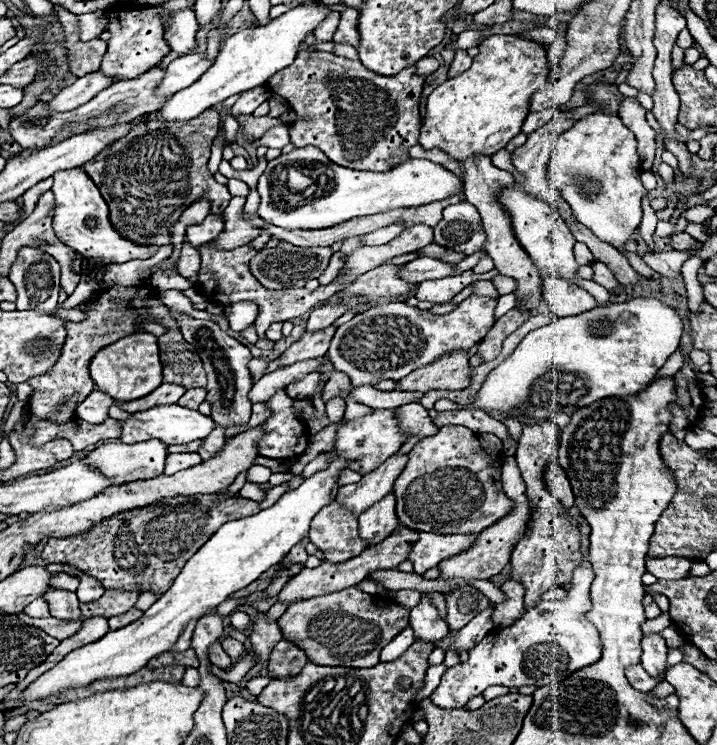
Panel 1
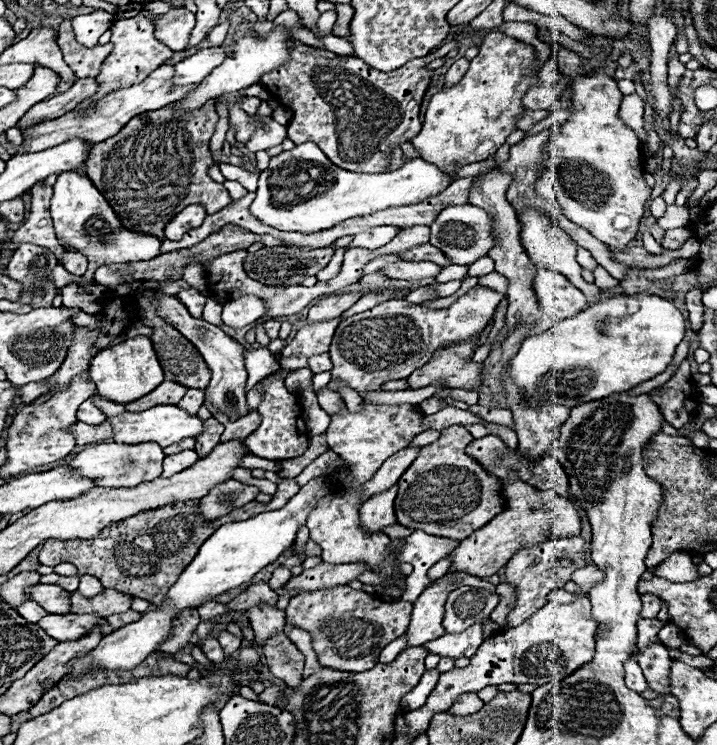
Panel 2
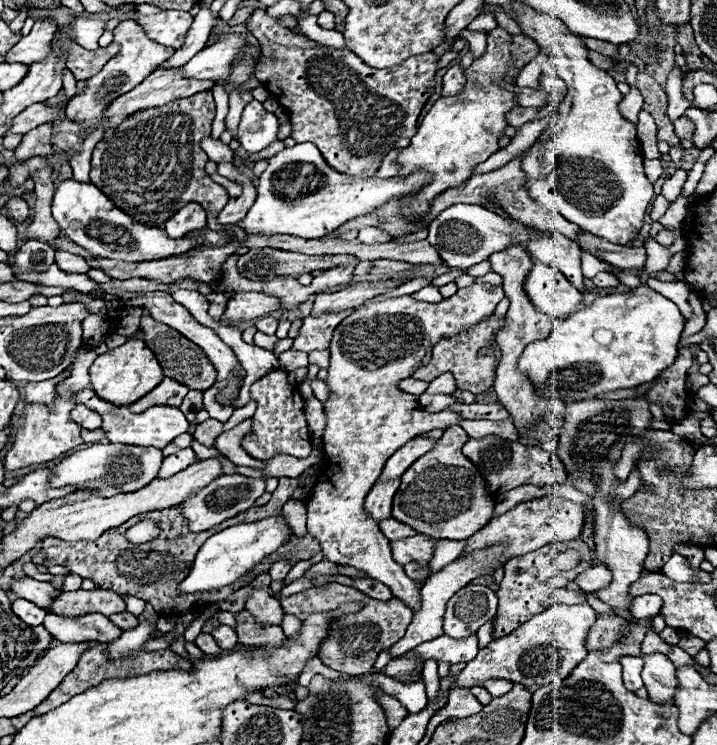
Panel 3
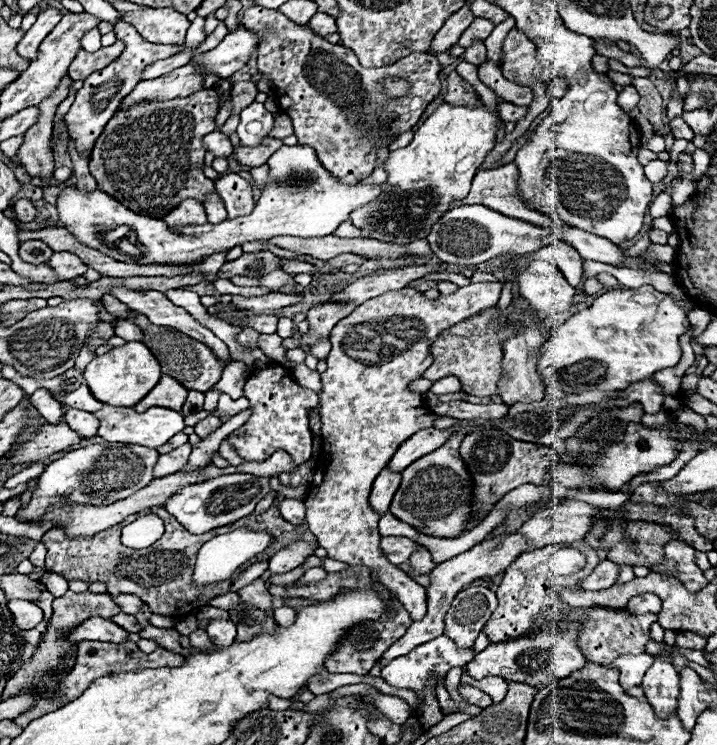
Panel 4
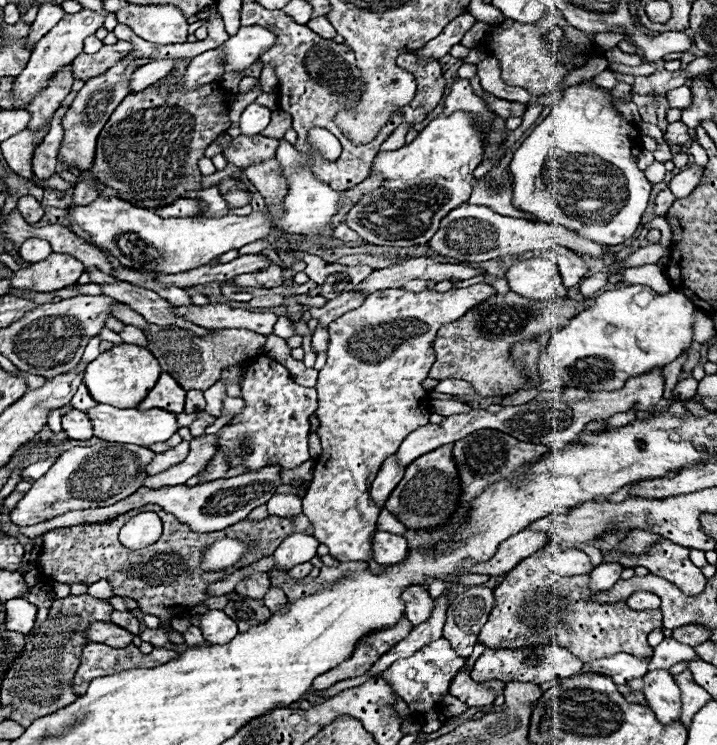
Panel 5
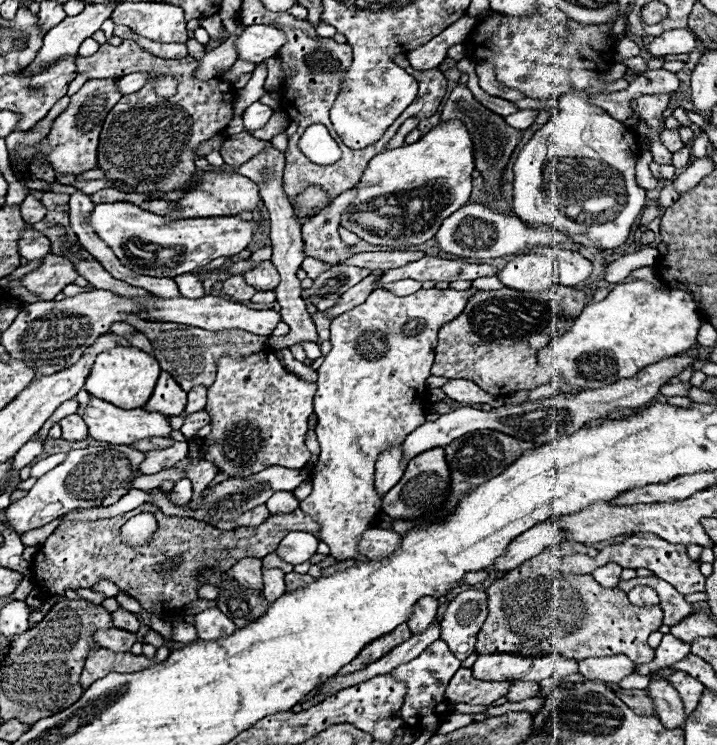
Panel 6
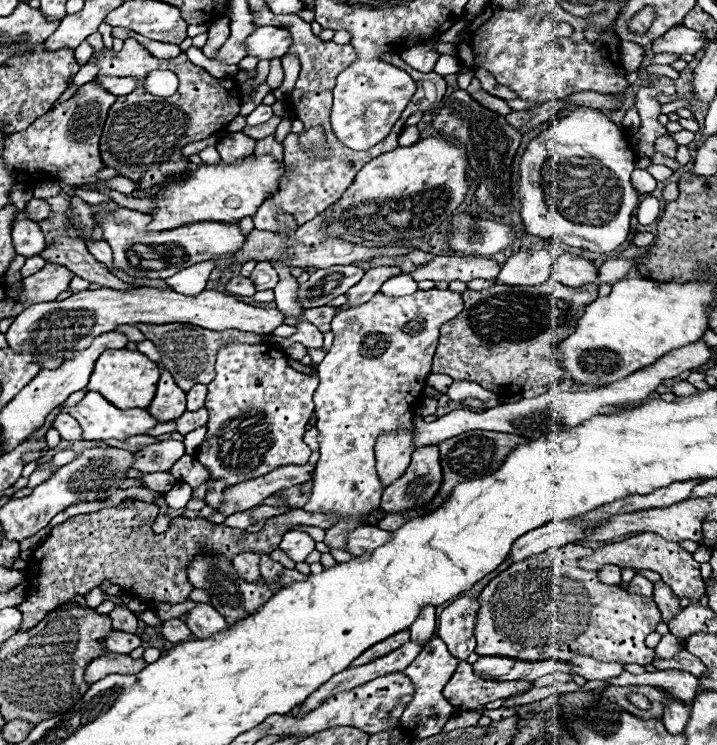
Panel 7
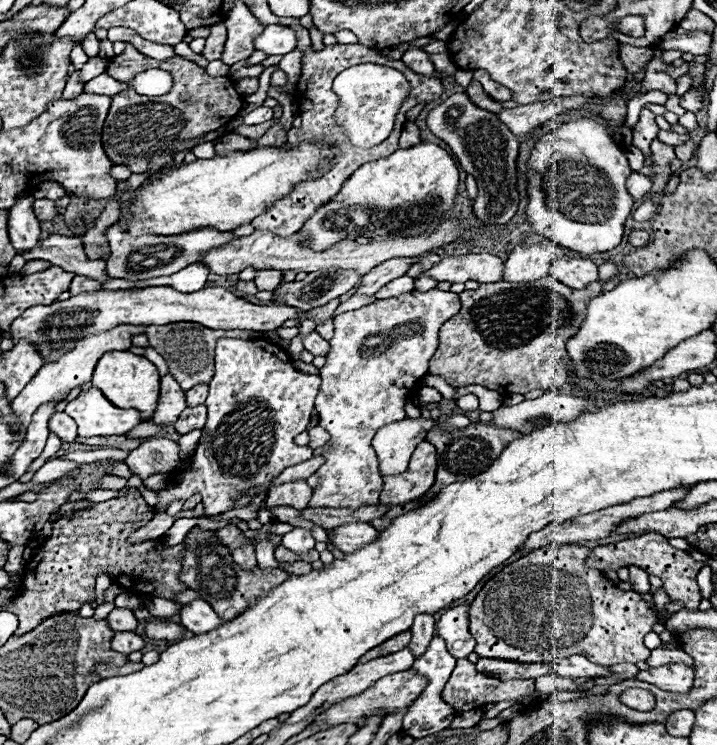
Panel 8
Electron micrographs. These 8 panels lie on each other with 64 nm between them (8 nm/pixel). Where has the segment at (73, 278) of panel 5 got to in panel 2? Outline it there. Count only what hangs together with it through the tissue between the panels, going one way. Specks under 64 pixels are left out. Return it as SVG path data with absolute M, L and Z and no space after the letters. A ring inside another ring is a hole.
M66 252L62 262L60 262L70 274L76 274L76 276L82 276L86 272L86 266L88 266L88 260L80 254L80 252Z

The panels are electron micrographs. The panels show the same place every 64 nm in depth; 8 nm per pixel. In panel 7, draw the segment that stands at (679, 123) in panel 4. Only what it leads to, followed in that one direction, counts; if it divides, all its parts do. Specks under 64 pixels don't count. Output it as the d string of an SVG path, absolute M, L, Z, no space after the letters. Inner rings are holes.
M664 134L664 136L660 136L660 138L656 140L654 148L656 148L658 152L662 152L664 156L674 158L674 156L676 156L676 148L678 148L678 144L676 144L676 140L674 140L670 134Z

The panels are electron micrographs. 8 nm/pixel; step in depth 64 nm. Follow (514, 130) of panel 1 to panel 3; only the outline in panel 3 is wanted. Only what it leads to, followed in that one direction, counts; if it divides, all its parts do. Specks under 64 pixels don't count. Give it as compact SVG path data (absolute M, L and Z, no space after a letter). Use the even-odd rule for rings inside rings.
M494 28L488 32L486 40L486 50L480 58L472 62L472 66L466 70L466 84L460 94L448 96L448 98L438 98L430 112L424 116L418 132L412 138L412 144L404 148L398 156L398 162L402 164L402 170L398 172L400 176L410 174L412 170L430 170L434 172L434 182L420 190L418 194L406 196L404 200L392 200L374 212L382 216L382 224L378 228L390 232L392 238L404 236L408 232L416 232L420 228L426 228L424 222L408 222L408 218L400 214L424 214L428 210L428 202L438 196L440 192L462 184L466 178L470 178L470 170L484 162L490 154L500 150L500 136L504 136L504 130L508 126L506 114L518 106L514 100L514 92L504 88L502 84L494 82L496 78L504 84L516 84L516 78L510 78L506 74L508 66L512 64L510 56L510 44L512 38L508 36L506 30Z

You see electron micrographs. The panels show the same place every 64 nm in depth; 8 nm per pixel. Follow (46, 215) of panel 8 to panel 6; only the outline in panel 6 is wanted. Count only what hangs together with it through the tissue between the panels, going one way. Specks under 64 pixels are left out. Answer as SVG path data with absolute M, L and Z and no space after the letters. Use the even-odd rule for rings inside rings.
M26 196L24 202L20 204L20 210L22 210L22 218L28 222L28 224L36 224L40 222L44 216L46 216L46 208L42 206L40 200L36 200L34 196Z

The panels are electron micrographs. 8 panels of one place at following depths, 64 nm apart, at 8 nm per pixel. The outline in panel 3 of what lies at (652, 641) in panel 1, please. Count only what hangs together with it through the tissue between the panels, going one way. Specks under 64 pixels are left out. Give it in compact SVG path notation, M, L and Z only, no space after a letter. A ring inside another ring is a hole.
M652 652L644 654L644 668L642 678L644 686L654 702L670 702L676 694L676 668L668 660L666 654Z

